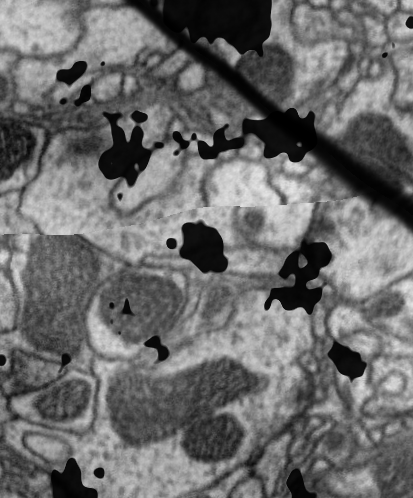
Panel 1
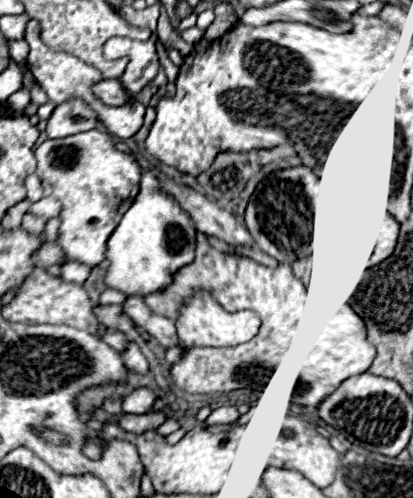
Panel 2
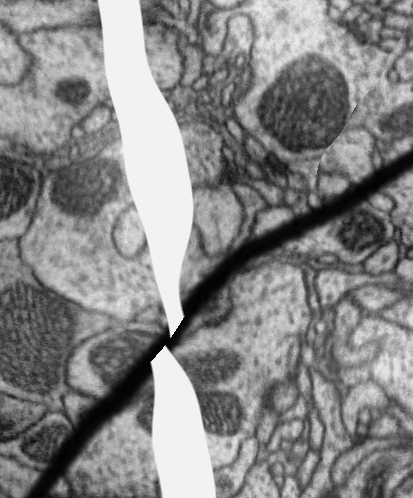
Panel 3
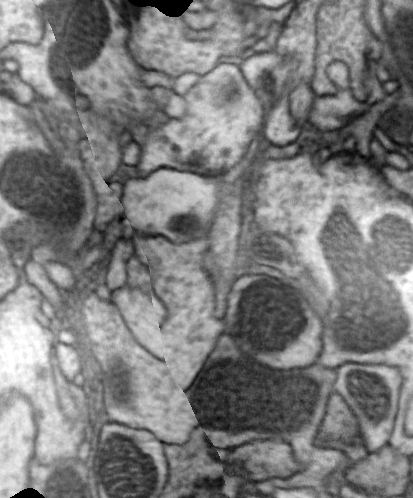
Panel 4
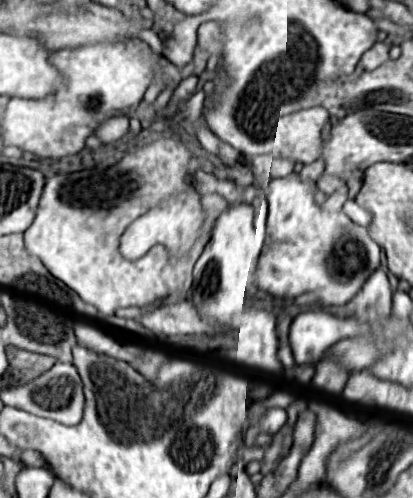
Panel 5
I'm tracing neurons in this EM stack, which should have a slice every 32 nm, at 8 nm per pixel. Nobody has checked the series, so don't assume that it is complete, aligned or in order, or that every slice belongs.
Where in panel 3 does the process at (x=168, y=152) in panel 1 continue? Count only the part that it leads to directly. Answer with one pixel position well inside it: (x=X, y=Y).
(x=218, y=217)

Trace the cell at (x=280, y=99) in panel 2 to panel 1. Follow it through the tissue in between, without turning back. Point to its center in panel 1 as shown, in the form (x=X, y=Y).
(x=215, y=404)

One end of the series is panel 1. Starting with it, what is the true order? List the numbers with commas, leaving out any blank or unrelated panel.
1, 4, 2, 5, 3

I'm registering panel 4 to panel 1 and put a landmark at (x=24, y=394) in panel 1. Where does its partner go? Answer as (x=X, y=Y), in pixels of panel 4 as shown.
(x=363, y=437)

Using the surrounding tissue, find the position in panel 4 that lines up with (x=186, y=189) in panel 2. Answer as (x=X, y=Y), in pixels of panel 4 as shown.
(x=238, y=217)

